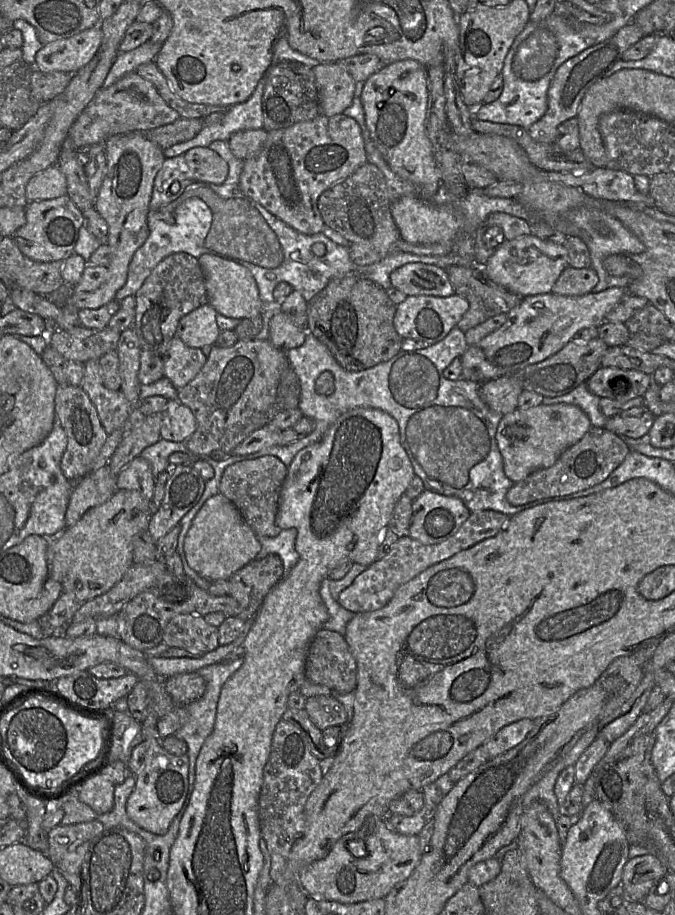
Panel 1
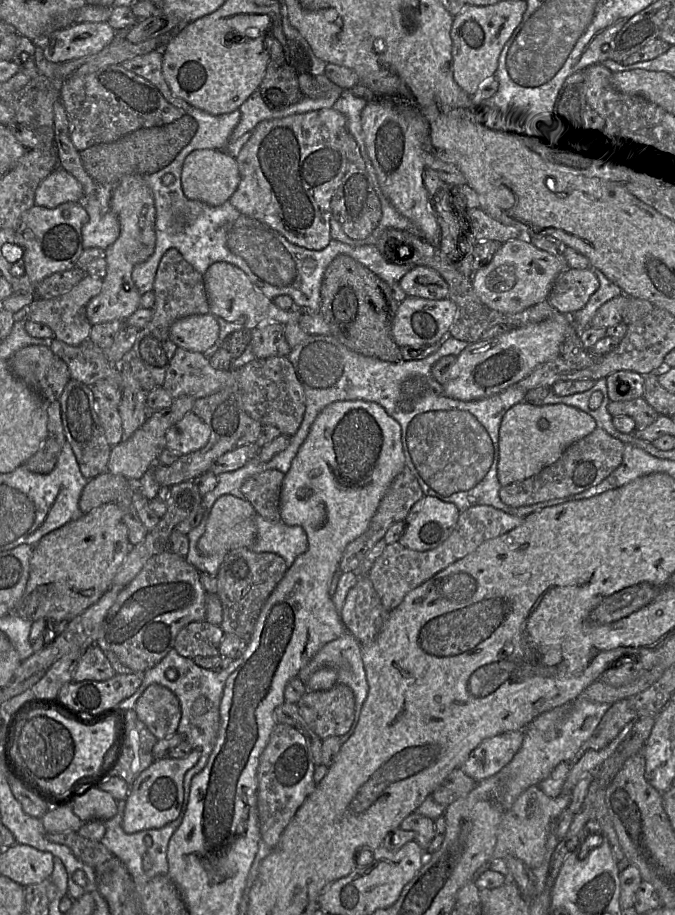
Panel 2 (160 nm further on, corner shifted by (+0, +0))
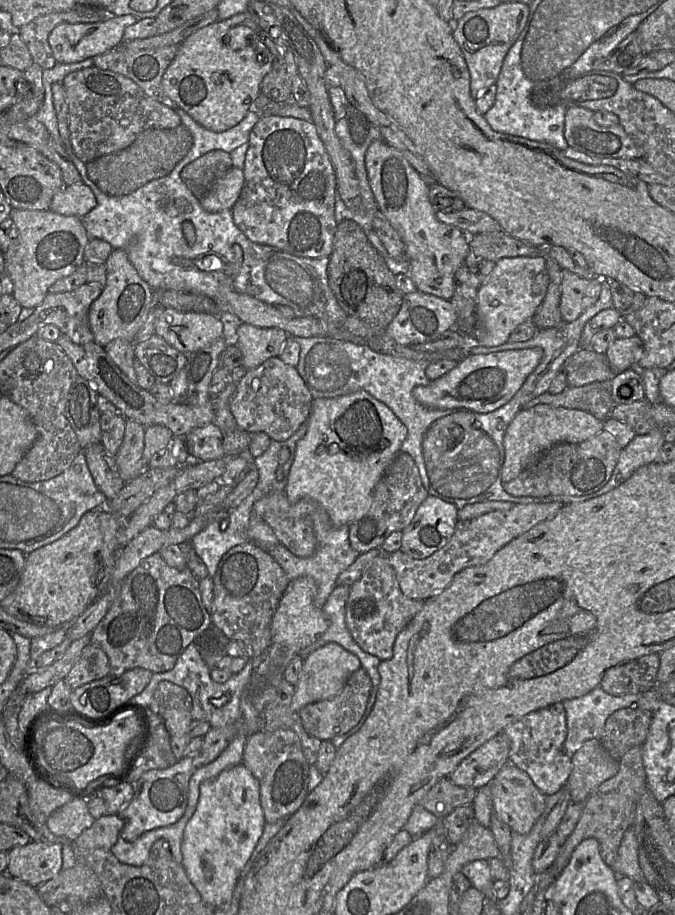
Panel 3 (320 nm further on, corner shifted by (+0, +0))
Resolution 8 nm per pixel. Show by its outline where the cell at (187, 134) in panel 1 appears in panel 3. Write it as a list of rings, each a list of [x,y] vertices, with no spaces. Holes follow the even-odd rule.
[[[183,124],[168,129],[147,129],[127,148],[87,162],[87,175],[103,193],[109,196],[123,196],[169,174],[185,157],[192,145],[193,136]]]

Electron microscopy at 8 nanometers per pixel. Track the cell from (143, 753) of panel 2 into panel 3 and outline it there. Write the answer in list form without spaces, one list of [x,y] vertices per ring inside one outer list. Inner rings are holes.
[[[146,708],[146,714],[150,736],[136,767],[127,780],[127,783],[130,784],[135,784],[149,770],[166,769],[177,762],[171,749],[170,735],[164,720],[148,708]]]

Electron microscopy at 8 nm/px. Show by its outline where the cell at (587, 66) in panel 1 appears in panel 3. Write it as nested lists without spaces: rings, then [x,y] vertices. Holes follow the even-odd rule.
[[[571,106],[566,109],[564,137],[568,146],[591,157],[623,159],[644,157],[643,148],[626,133],[619,123],[612,126],[601,126],[594,120],[593,114],[593,111],[579,106]]]

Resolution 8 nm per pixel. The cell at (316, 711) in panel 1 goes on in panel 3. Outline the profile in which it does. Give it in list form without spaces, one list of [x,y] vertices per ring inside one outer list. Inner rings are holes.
[[[360,667],[349,676],[342,691],[335,697],[307,704],[300,709],[299,715],[305,730],[322,741],[331,741],[331,739],[351,731],[365,712],[371,689],[371,679],[367,671]]]

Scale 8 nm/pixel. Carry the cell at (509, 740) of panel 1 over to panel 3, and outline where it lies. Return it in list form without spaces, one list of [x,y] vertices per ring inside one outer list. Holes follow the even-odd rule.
[[[501,732],[485,742],[482,746],[463,759],[456,769],[450,774],[449,779],[458,786],[480,789],[489,785],[499,770],[509,762],[510,740]]]

